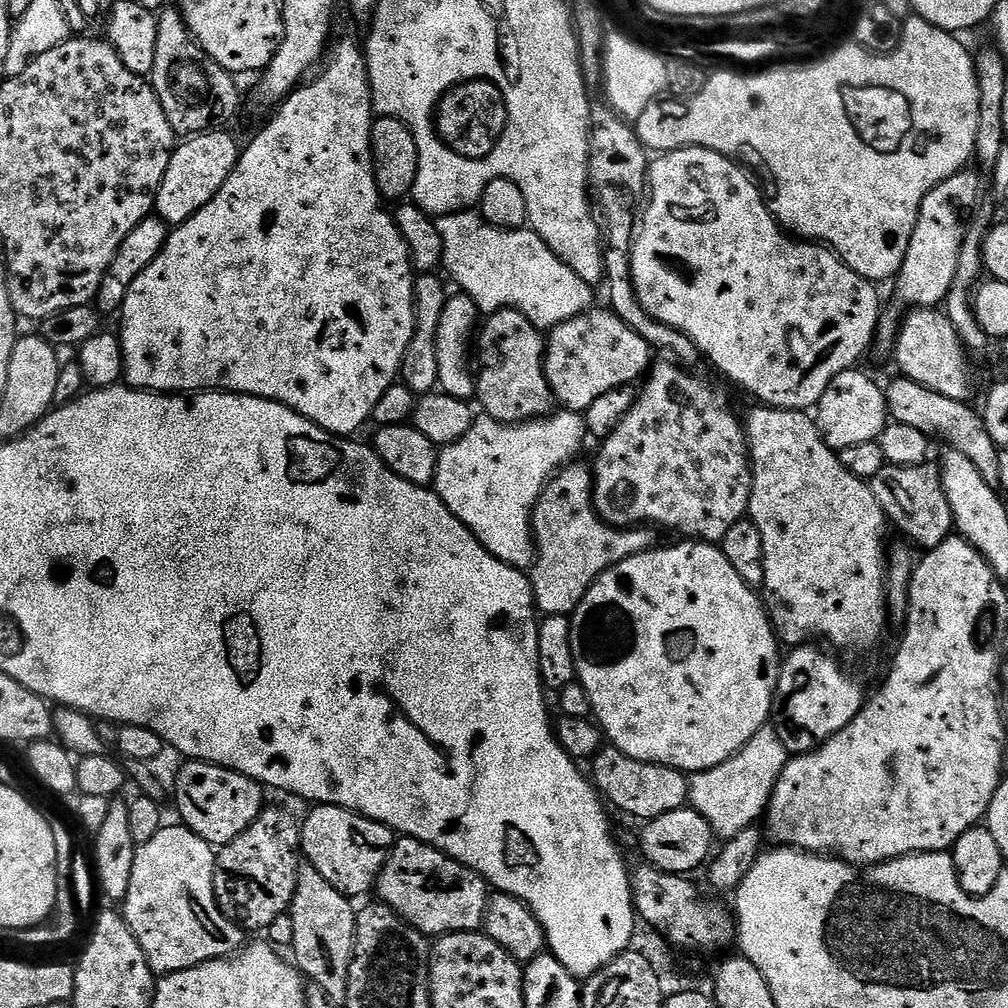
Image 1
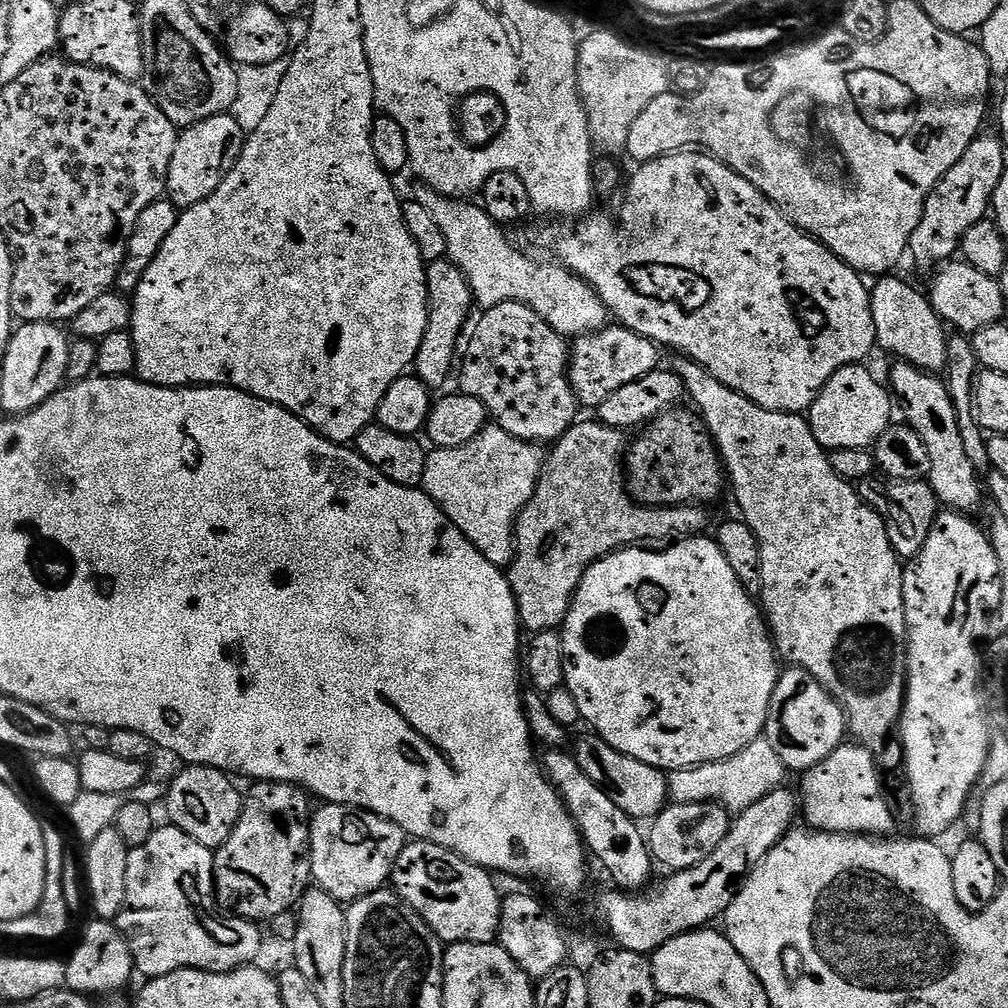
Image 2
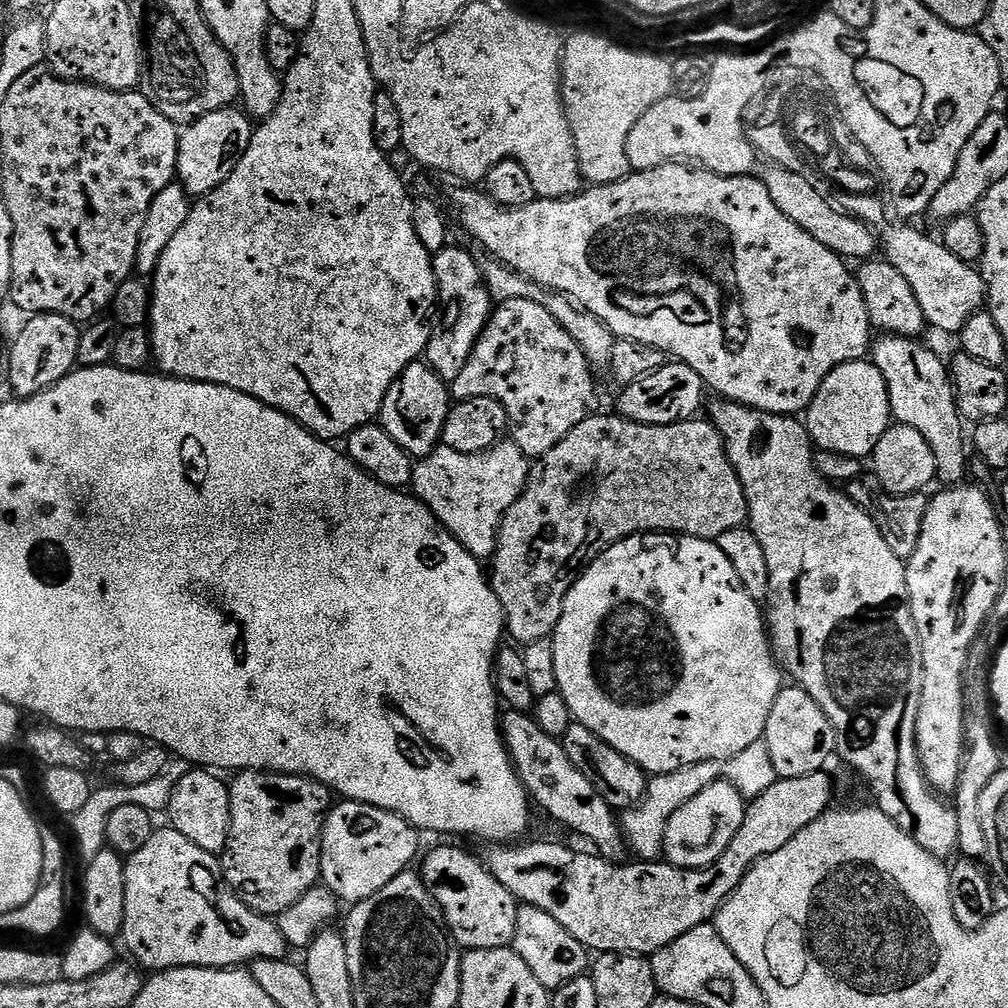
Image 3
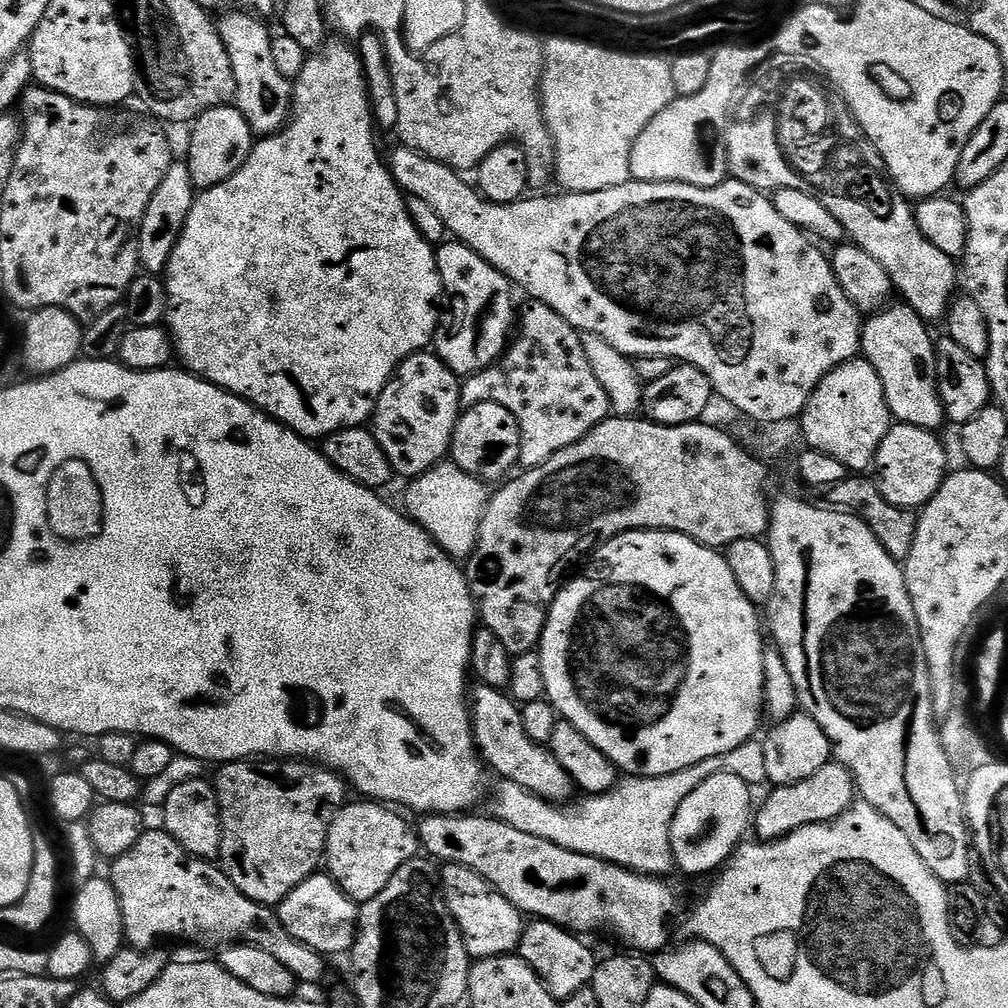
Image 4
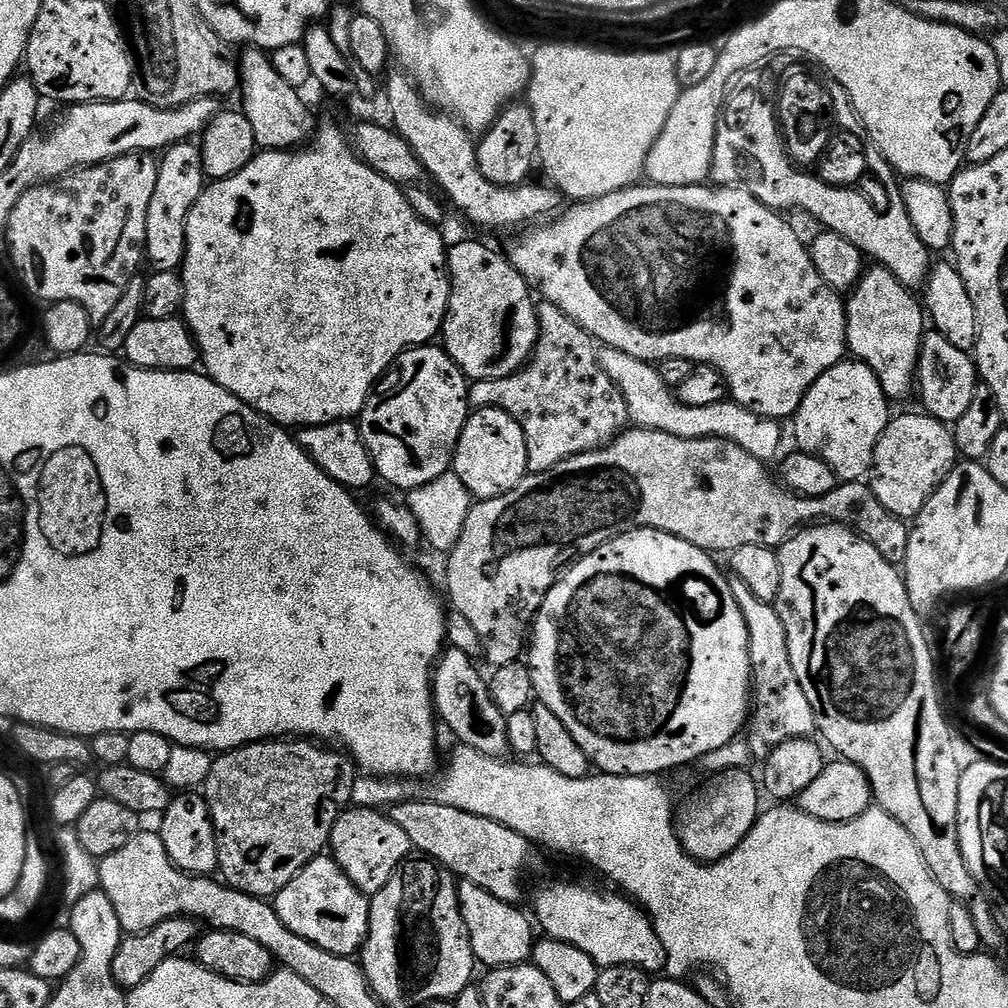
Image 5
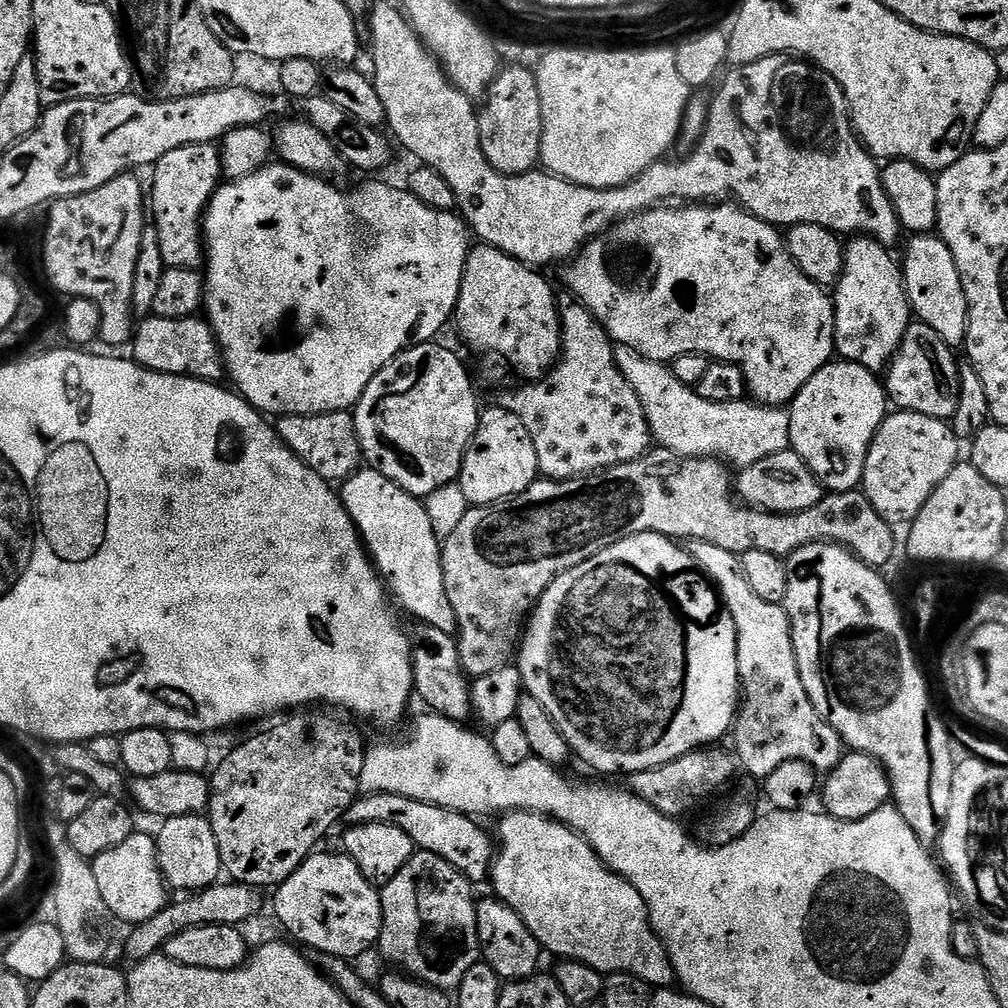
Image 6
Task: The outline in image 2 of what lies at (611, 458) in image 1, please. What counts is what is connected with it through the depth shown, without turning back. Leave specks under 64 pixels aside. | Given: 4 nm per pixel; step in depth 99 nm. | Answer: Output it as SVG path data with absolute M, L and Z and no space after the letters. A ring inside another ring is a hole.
M669 410L649 420L639 429L640 437L627 445L622 460L626 487L637 504L708 506L711 500L726 492L726 469L712 435L706 431L699 415L680 411Z

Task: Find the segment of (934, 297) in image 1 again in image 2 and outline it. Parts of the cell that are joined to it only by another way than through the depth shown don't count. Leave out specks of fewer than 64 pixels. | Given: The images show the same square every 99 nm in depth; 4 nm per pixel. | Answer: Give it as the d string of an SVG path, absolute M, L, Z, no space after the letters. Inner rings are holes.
M996 134L984 135L977 135L966 154L962 154L962 158L950 166L948 173L926 198L924 213L918 226L914 226L914 234L908 243L908 252L920 268L932 270L941 262L951 261L955 257L952 255L960 252L960 243L966 230L989 215L992 195L994 190L998 190L998 182L1006 171L1005 141Z

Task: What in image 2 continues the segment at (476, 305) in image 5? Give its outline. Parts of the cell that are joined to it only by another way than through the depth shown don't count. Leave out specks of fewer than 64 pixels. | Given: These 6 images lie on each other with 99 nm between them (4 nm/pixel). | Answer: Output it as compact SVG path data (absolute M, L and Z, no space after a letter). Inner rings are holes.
M435 260L433 264L427 265L426 286L428 287L428 321L426 322L426 332L422 334L422 344L418 346L418 354L414 361L414 375L417 376L430 390L437 390L448 380L448 375L453 375L454 361L458 356L458 345L461 343L460 331L464 328L464 323L468 320L468 315L474 312L474 301L472 291L458 266L454 266L451 260Z

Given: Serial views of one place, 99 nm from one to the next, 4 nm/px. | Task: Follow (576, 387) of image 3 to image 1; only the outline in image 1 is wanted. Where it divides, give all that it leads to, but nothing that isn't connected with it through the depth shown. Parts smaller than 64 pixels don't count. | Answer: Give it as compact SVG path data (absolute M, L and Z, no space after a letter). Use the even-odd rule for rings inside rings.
M503 308L483 321L474 352L475 363L476 360L480 363L480 369L477 367L474 372L474 400L484 407L483 415L503 424L522 424L525 420L538 420L553 411L550 382L546 382L544 373L545 343L545 333L518 310Z

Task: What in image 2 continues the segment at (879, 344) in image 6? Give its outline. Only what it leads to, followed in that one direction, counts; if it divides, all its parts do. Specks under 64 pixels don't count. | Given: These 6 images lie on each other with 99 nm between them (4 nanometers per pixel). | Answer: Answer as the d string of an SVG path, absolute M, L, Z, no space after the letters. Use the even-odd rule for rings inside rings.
M896 362L893 365L891 391L899 407L900 404L904 407L903 419L909 428L916 431L918 438L922 438L926 454L930 454L930 470L926 477L928 485L945 509L976 514L972 512L979 510L980 503L986 500L986 492L982 487L982 476L976 472L962 444L958 418L947 383L939 375L923 372L912 364Z

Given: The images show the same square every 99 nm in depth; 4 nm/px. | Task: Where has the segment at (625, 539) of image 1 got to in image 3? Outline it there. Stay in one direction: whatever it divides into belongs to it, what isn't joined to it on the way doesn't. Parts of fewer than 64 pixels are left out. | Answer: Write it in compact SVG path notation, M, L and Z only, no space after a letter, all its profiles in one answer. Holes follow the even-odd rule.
M593 414L586 418L586 422L578 422L554 450L550 450L545 456L539 457L531 465L528 481L522 490L522 494L506 510L504 520L500 524L500 533L496 543L496 552L490 561L490 583L498 602L502 604L504 611L504 626L509 637L513 636L517 645L533 644L539 640L551 637L553 630L558 626L558 618L562 618L562 606L566 594L572 588L576 577L592 563L596 557L604 553L612 544L619 540L625 540L627 536L638 536L641 534L679 534L682 536L693 536L699 540L716 541L719 536L726 534L726 530L742 528L748 524L748 503L746 494L740 485L738 474L730 462L730 458L724 449L724 440L720 432L707 419L693 418L682 420L679 424L639 424L633 420L626 420L619 414L613 416L600 416Z

